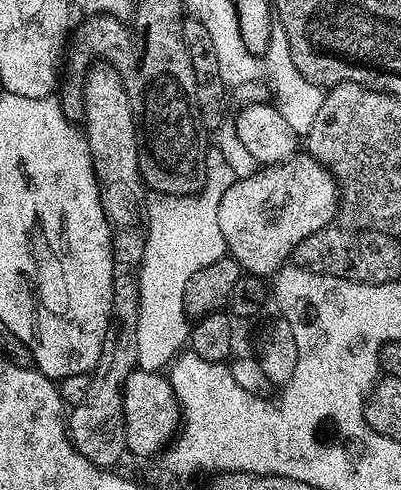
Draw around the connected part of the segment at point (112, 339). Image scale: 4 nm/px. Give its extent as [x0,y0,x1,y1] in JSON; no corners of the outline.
[67,61,147,469]

